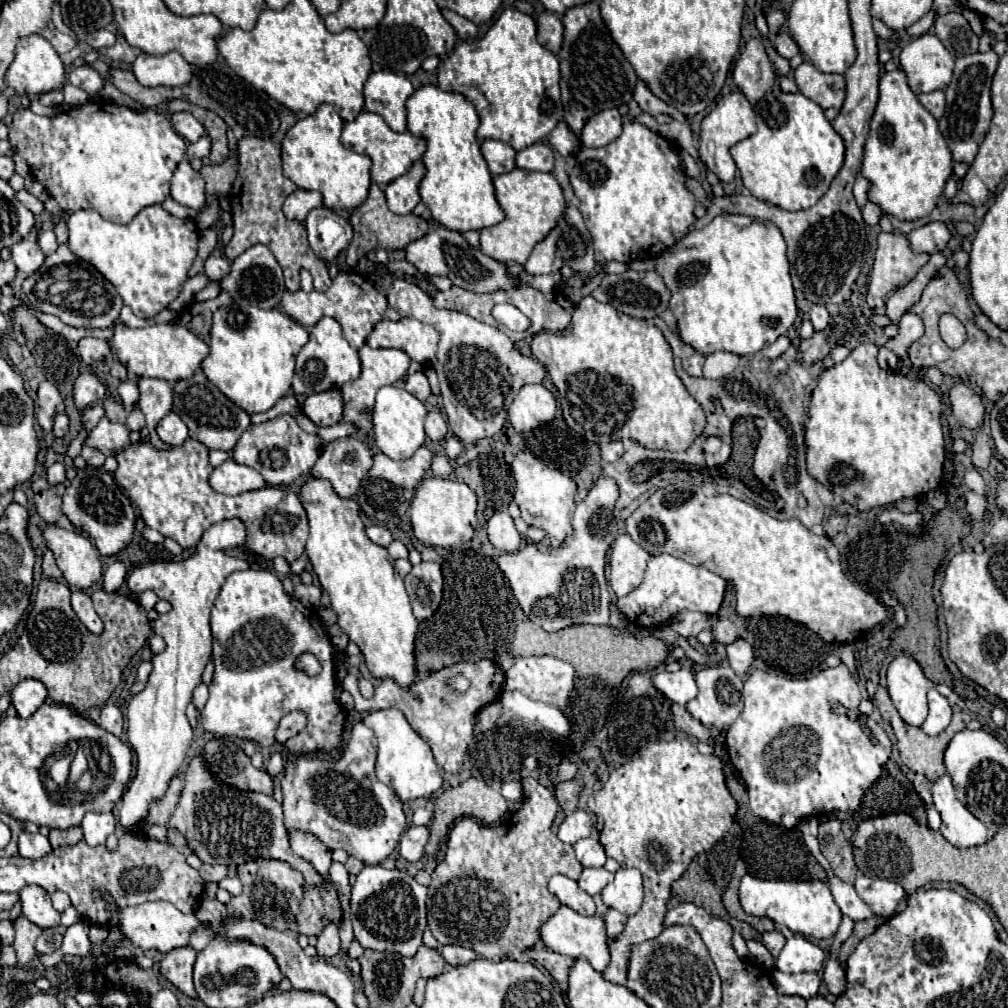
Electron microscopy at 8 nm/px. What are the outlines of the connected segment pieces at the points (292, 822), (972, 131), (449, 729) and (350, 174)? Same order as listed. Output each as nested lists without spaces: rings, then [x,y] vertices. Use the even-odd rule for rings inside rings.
[[[362,723],[352,727],[350,739],[336,761],[300,755],[282,773],[282,807],[288,831],[304,831],[322,841],[330,851],[344,849],[366,865],[378,865],[400,843],[406,817],[398,795],[376,773],[376,737]]]
[[[994,51],[974,53],[968,57],[956,59],[954,77],[946,89],[946,113],[942,115],[940,131],[954,155],[954,161],[972,163],[982,139],[988,133],[992,119],[992,101],[990,101],[990,83],[998,67],[998,55]]]
[[[478,661],[478,663],[454,663],[450,667],[444,667],[436,673],[432,673],[428,679],[414,683],[410,687],[400,687],[396,681],[392,679],[382,679],[382,683],[376,687],[376,693],[372,699],[364,699],[358,691],[358,681],[354,679],[354,673],[348,673],[342,681],[342,689],[346,689],[352,697],[354,697],[354,709],[358,713],[364,711],[372,711],[372,709],[398,709],[406,715],[408,723],[412,725],[412,729],[424,739],[428,741],[428,745],[432,747],[432,753],[436,757],[436,763],[442,771],[448,771],[452,775],[458,775],[464,763],[464,755],[468,751],[468,743],[472,741],[472,725],[474,725],[474,717],[476,713],[498,701],[502,697],[504,691],[504,671],[494,663],[494,661]],[[462,673],[470,679],[472,687],[468,693],[464,695],[452,695],[446,689],[446,677],[448,675],[456,675]]]
[[[324,103],[314,115],[306,115],[304,119],[296,121],[296,125],[286,133],[282,141],[284,175],[292,179],[300,189],[312,189],[322,193],[324,207],[332,211],[356,209],[356,205],[360,205],[360,201],[368,197],[368,189],[372,183],[370,157],[358,155],[340,143],[342,127],[344,121],[338,115],[336,107]]]

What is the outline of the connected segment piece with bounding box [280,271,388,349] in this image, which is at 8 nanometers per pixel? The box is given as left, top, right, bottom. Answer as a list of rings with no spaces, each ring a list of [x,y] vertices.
[[[340,271],[332,279],[332,285],[328,291],[310,291],[310,293],[304,293],[302,289],[296,293],[286,291],[282,295],[280,305],[284,313],[288,313],[294,321],[304,325],[306,329],[314,327],[322,317],[334,317],[342,325],[346,341],[356,349],[366,345],[368,333],[372,333],[376,323],[386,319],[386,309],[388,309],[386,297],[380,291],[376,291],[376,287],[370,281],[362,279],[356,273],[346,273],[346,271]]]

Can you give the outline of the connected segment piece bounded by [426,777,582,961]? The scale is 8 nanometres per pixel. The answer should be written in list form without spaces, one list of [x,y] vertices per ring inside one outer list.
[[[532,777],[522,779],[522,787],[524,805],[506,825],[490,827],[472,817],[464,817],[450,831],[446,857],[432,873],[426,901],[428,927],[440,945],[468,947],[490,961],[520,959],[520,955],[540,939],[540,925],[544,925],[544,921],[548,921],[560,909],[560,901],[546,889],[548,879],[556,873],[562,873],[570,879],[580,877],[582,865],[576,861],[572,845],[562,843],[552,833],[552,821],[558,811],[556,797]]]

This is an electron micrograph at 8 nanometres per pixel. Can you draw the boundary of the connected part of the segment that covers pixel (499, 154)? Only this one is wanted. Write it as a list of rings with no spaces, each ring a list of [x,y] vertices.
[[[486,139],[482,143],[482,155],[484,155],[492,175],[510,173],[516,169],[516,151],[510,145],[504,145],[502,141]]]

